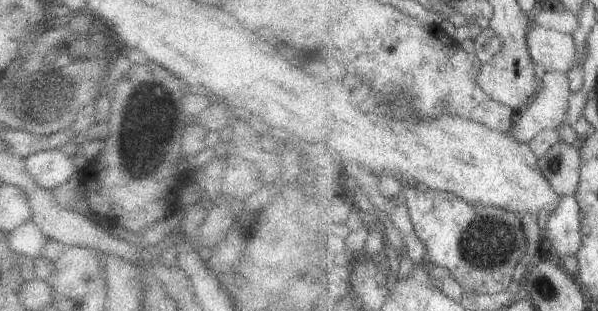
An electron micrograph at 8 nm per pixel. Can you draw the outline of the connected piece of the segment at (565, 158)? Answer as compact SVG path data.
M563 141L557 143L540 159L539 168L556 193L576 196L582 171L582 154L577 146Z

